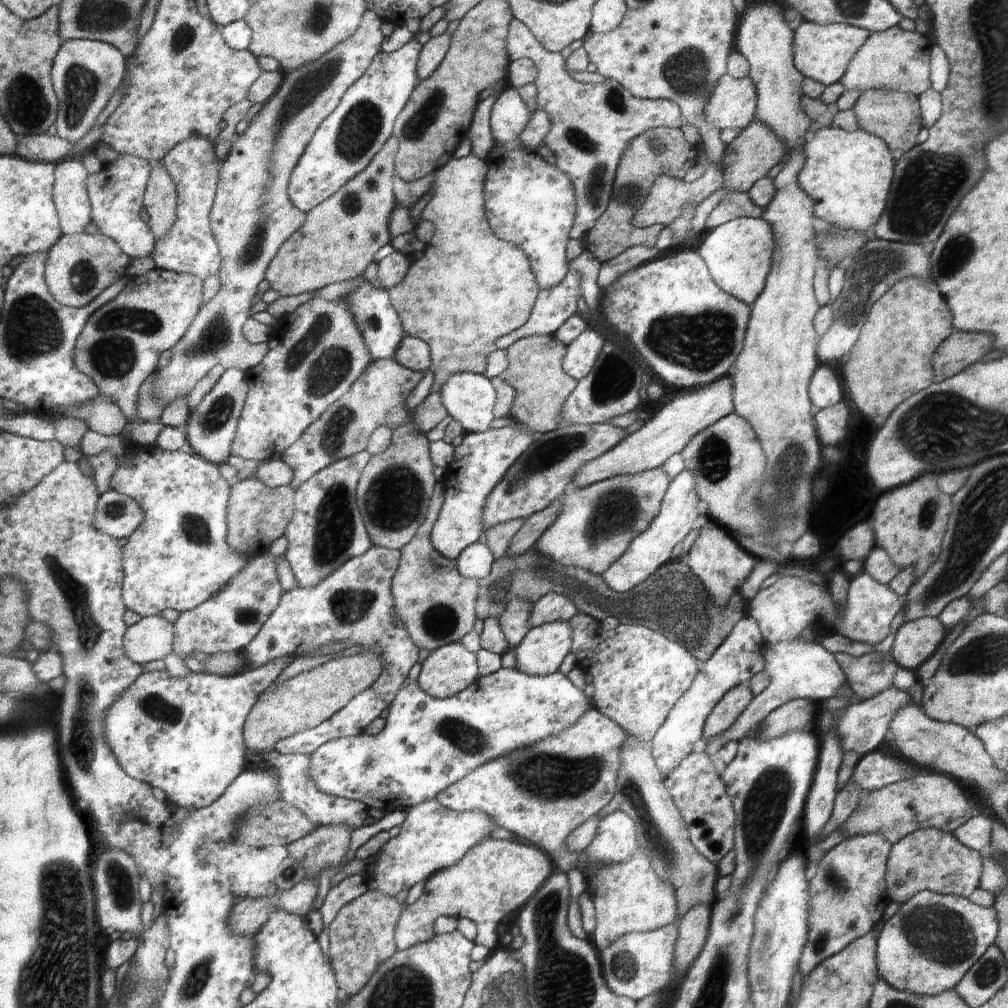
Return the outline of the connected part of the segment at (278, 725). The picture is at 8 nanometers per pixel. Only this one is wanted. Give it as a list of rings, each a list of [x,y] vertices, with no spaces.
[[[358,651],[350,656],[334,656],[324,664],[298,676],[268,687],[259,696],[259,702],[252,707],[243,727],[243,739],[250,752],[275,750],[279,740],[295,735],[296,732],[318,727],[346,707],[361,692],[369,689],[383,674],[383,663],[376,653]]]

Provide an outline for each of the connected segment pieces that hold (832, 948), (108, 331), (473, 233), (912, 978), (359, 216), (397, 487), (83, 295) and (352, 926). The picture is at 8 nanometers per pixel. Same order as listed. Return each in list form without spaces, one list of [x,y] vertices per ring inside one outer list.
[[[878,832],[854,834],[824,853],[822,859],[812,866],[808,879],[811,894],[810,932],[800,963],[802,976],[810,975],[820,963],[843,951],[856,939],[873,931],[875,924],[881,920],[886,904],[892,901],[887,896],[885,879],[887,860],[890,858],[892,847],[891,842],[880,836]]]
[[[158,269],[147,279],[128,279],[123,291],[100,308],[90,319],[83,335],[78,339],[75,362],[82,372],[91,376],[101,388],[102,394],[110,396],[123,408],[124,414],[132,423],[142,422],[140,418],[140,392],[143,384],[159,370],[160,358],[166,350],[172,350],[182,342],[191,330],[196,317],[204,306],[204,280],[193,274],[180,274],[166,269]]]
[[[470,153],[466,157],[451,160],[450,163],[444,164],[438,172],[433,174],[434,178],[432,178],[432,184],[428,190],[428,193],[431,194],[430,201],[423,209],[421,219],[428,220],[428,222],[434,225],[435,234],[423,249],[424,255],[421,256],[422,258],[420,257],[411,263],[404,280],[389,290],[391,302],[402,318],[406,335],[420,338],[426,342],[426,344],[430,345],[431,368],[429,370],[434,373],[434,382],[431,387],[433,388],[432,393],[436,395],[440,392],[440,388],[444,386],[444,382],[446,382],[450,376],[458,374],[458,372],[472,372],[474,374],[484,375],[484,372],[487,371],[488,363],[491,362],[491,356],[499,349],[497,345],[499,340],[502,339],[504,335],[514,332],[522,327],[523,324],[526,324],[527,320],[531,318],[531,311],[534,310],[535,303],[538,302],[539,283],[536,280],[530,257],[527,253],[523,252],[523,249],[521,249],[519,245],[500,240],[499,237],[495,235],[490,222],[487,220],[485,187],[487,186],[488,171],[488,162],[480,160],[480,157]]]
[[[929,890],[919,892],[898,912],[883,923],[880,930],[880,976],[900,992],[936,996],[951,991],[966,976],[966,972],[995,944],[999,936],[999,912],[996,908],[982,908],[969,898],[938,894]]]
[[[391,136],[382,150],[358,176],[330,199],[307,212],[307,222],[286,243],[267,268],[267,280],[280,296],[314,292],[333,284],[363,277],[374,254],[391,242],[389,214],[396,204],[391,175],[399,142]]]
[[[406,422],[392,431],[390,446],[380,454],[371,455],[368,464],[362,470],[357,484],[357,507],[373,545],[380,545],[387,549],[406,547],[426,522],[432,490],[435,490],[434,482],[436,482],[434,466],[428,450],[430,444],[426,440],[426,435],[416,428],[414,422]]]
[[[106,233],[63,235],[48,254],[47,283],[52,294],[62,304],[84,308],[92,304],[106,288],[128,277],[132,258],[116,240]]]
[[[367,890],[362,896],[340,908],[336,918],[330,922],[328,926],[330,960],[338,977],[339,988],[345,995],[358,994],[376,972],[378,963],[382,964],[392,954],[396,954],[394,933],[404,905],[395,897]]]

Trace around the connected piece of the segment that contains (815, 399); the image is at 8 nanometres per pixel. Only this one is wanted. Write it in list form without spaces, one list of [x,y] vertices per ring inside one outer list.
[[[820,364],[811,378],[811,403],[817,411],[842,400],[842,386],[826,365]]]

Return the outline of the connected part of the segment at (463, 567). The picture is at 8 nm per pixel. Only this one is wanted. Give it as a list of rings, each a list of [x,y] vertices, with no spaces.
[[[476,541],[462,550],[455,561],[458,572],[464,578],[478,581],[491,574],[491,568],[495,564],[495,555],[486,543]]]

